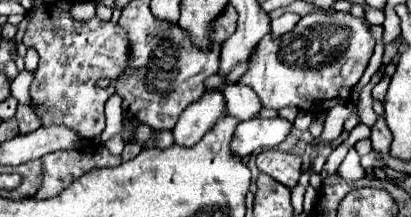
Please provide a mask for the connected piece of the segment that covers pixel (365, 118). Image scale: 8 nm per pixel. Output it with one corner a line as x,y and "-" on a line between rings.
374,74
370,82
362,89
358,101
358,116
361,123
372,127
376,120
377,115
373,110
372,89
381,80
382,76

